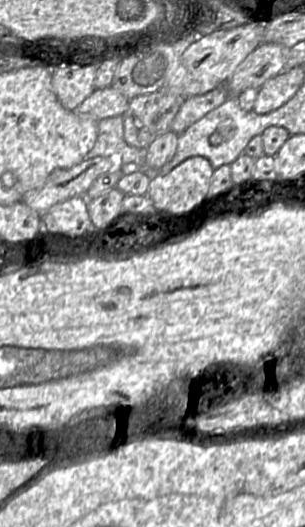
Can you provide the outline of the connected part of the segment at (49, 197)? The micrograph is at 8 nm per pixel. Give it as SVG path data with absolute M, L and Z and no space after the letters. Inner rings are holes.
M107 157L84 159L70 168L56 169L41 189L28 191L21 202L43 215L61 201L85 195L97 177L113 169L114 165Z

